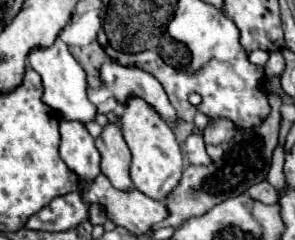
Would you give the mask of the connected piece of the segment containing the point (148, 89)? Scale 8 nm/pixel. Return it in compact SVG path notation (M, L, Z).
M108 59L100 69L100 77L102 83L114 91L118 103L124 103L128 95L138 95L166 121L170 121L170 125L174 125L176 111L170 105L160 81L156 81L156 77L152 77L150 73L136 69L136 65L120 65L118 61Z

